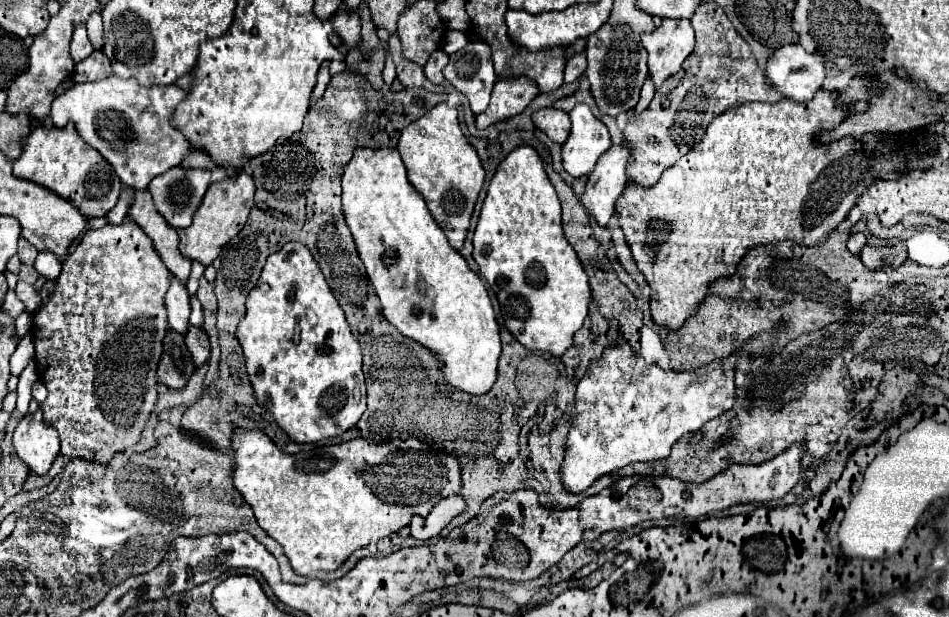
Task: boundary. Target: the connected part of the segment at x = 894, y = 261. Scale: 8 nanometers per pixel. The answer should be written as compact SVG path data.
M898 243L894 247L870 247L866 245L860 259L868 269L880 269L880 267L892 267L898 269L906 261L906 245Z

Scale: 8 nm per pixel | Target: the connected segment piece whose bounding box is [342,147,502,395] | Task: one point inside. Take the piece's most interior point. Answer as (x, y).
(427, 291)

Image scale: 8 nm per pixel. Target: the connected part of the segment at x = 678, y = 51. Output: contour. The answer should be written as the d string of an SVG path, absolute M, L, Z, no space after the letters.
M662 19L662 25L654 33L642 33L640 39L648 51L648 75L654 81L654 89L660 89L670 75L678 73L684 59L694 49L694 29L690 19Z

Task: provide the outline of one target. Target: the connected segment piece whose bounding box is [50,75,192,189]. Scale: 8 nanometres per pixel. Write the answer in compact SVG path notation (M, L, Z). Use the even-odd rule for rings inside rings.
M110 75L94 83L74 83L54 99L50 117L54 127L74 121L84 141L102 153L124 185L146 189L154 177L180 165L182 157L192 153L184 137L170 125L170 113L184 97L186 91L176 85L142 87L134 79Z

